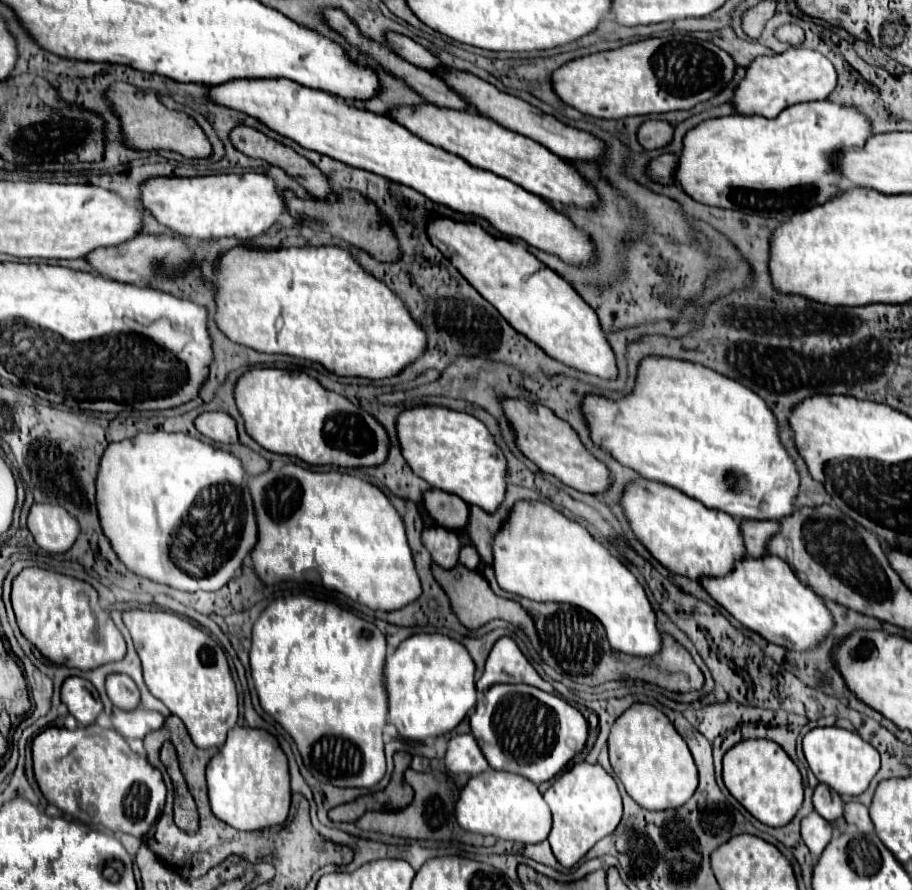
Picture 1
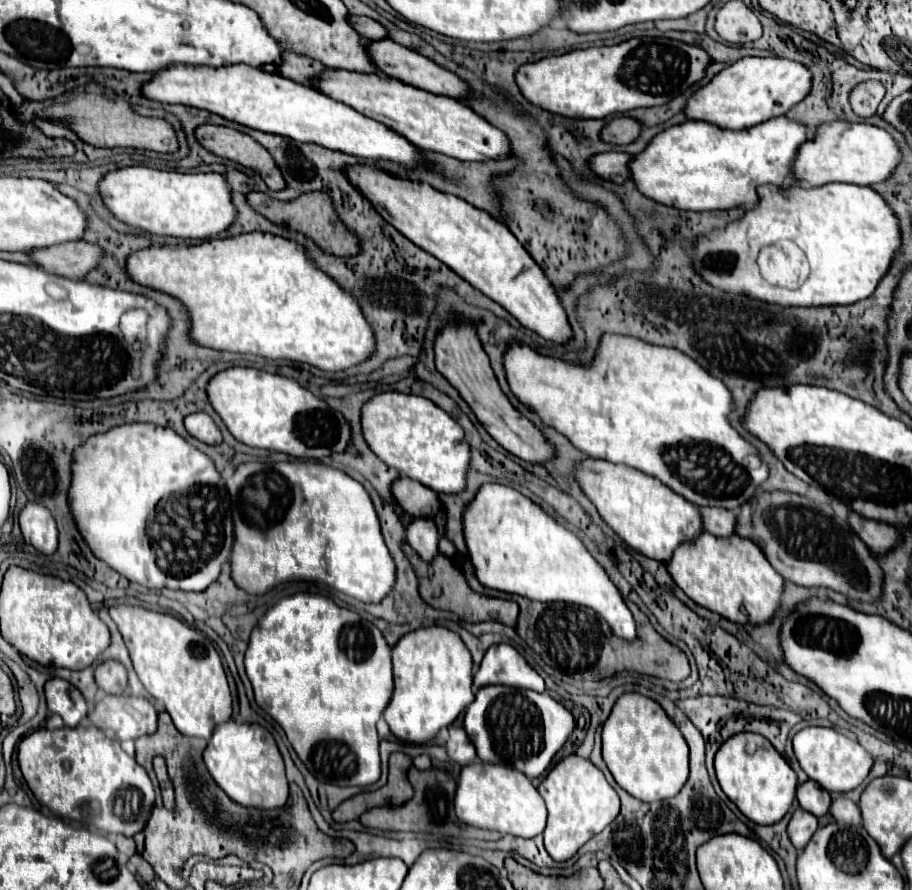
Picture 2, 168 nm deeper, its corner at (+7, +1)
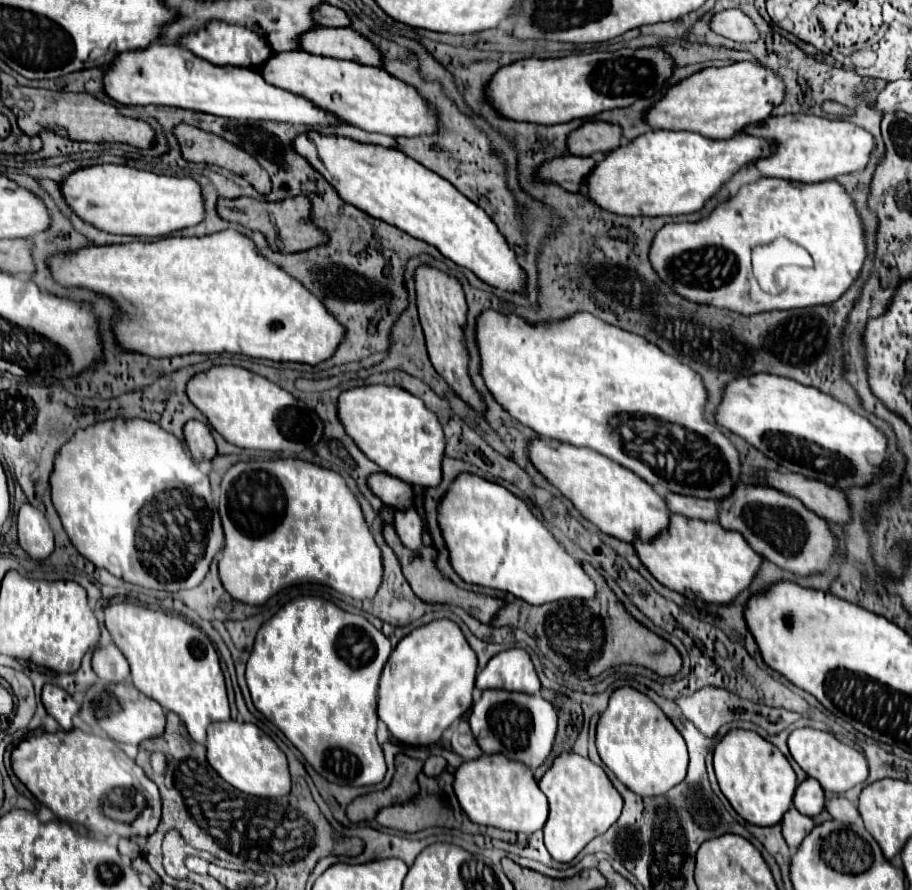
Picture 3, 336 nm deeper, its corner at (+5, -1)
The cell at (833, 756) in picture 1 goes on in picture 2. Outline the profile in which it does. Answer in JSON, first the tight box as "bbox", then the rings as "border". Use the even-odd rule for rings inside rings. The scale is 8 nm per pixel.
{"bbox":[792,726,872,792],"border":[[[808,726],[792,738],[794,754],[798,758],[800,768],[808,774],[810,780],[824,786],[828,792],[850,792],[864,782],[872,768],[872,756],[854,740],[842,736],[834,728],[818,728]]]}

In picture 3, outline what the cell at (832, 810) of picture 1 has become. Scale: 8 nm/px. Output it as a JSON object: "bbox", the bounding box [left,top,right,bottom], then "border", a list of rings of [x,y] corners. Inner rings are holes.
{"bbox":[794,778,824,816],"border":[[[806,778],[802,784],[798,784],[794,806],[806,816],[818,816],[824,810],[824,790],[818,780]]]}

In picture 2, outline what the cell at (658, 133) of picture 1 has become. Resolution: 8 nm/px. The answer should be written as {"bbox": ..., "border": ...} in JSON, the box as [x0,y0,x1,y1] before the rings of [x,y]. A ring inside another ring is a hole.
{"bbox":[600,116,640,144],"border":[[[624,116],[612,118],[610,124],[606,124],[600,130],[600,138],[606,144],[630,144],[638,138],[638,134],[640,134],[640,124],[632,118],[624,118]]]}

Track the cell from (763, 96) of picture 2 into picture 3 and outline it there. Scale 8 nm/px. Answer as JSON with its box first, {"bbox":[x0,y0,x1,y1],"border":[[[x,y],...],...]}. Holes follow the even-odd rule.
{"bbox":[646,62,786,140],"border":[[[736,62],[724,68],[704,68],[702,72],[672,86],[668,94],[648,110],[646,122],[664,130],[700,132],[702,136],[718,140],[732,138],[742,134],[746,126],[770,118],[772,110],[784,102],[784,96],[786,84],[782,76],[760,64]]]}

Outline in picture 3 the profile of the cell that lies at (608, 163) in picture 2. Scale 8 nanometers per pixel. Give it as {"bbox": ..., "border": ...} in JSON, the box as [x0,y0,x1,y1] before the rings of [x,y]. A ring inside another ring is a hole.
{"bbox":[538,156,596,192],"border":[[[566,156],[544,162],[538,170],[538,176],[544,180],[552,180],[570,192],[582,192],[586,186],[588,174],[596,168],[594,158]]]}

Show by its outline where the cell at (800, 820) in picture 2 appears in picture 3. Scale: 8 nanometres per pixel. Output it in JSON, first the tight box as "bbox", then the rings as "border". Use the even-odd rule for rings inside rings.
{"bbox":[782,806,814,854],"border":[[[794,806],[784,814],[782,832],[784,832],[786,844],[792,848],[792,854],[798,850],[802,840],[812,832],[812,828],[814,828],[814,820],[810,816],[800,814]]]}

